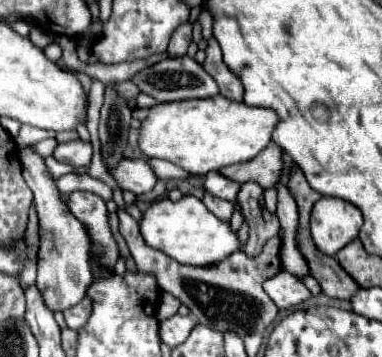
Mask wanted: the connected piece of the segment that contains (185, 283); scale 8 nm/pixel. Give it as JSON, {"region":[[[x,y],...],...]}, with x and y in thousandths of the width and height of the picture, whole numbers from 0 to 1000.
{"region":[[[306,588],[312,599],[312,644],[343,700],[343,717],[359,739],[364,756],[395,762],[416,784],[416,807],[453,824],[474,852],[484,852],[500,868],[500,885],[510,902],[552,913],[558,924],[594,930],[615,924],[626,941],[647,936],[688,936],[725,891],[730,863],[709,835],[699,835],[699,818],[688,812],[688,790],[736,756],[736,667],[709,667],[688,706],[668,723],[641,717],[636,706],[615,706],[610,717],[579,728],[573,739],[558,745],[495,745],[495,739],[469,739],[448,717],[427,711],[421,700],[390,695],[385,678],[374,678],[374,661],[364,655],[364,627],[327,594]]]}

